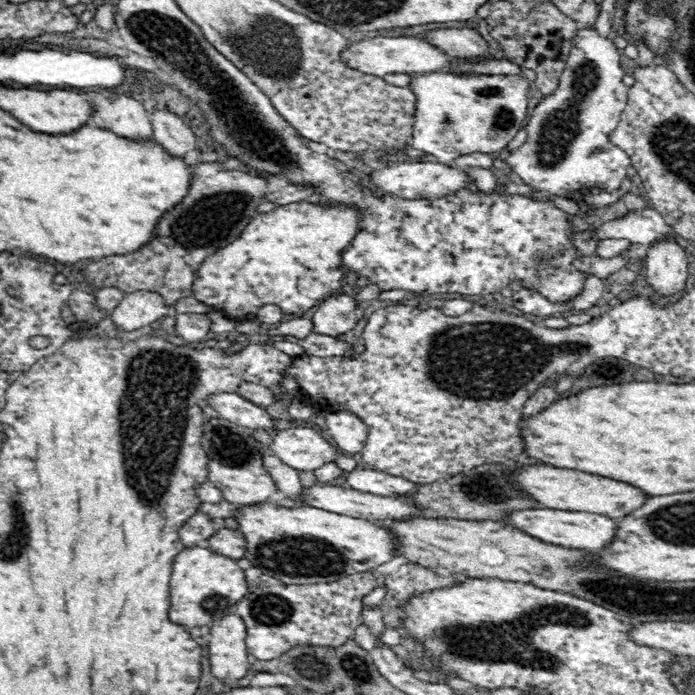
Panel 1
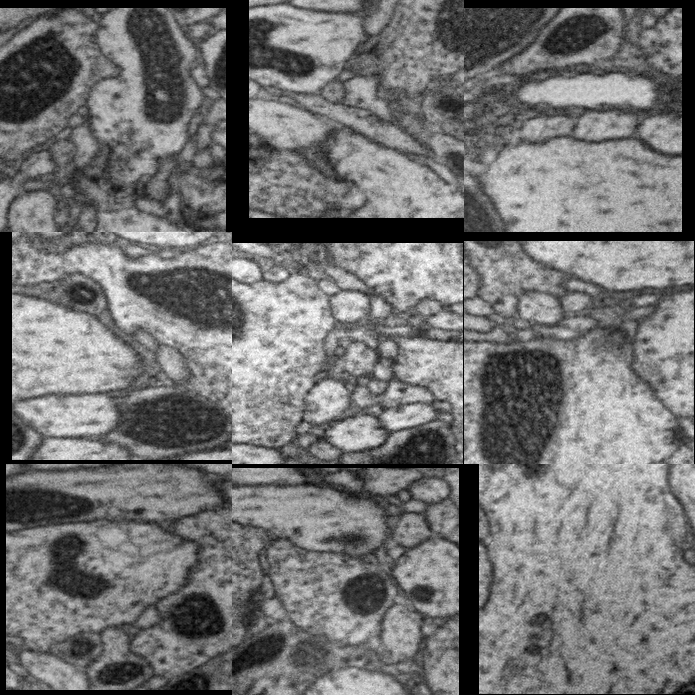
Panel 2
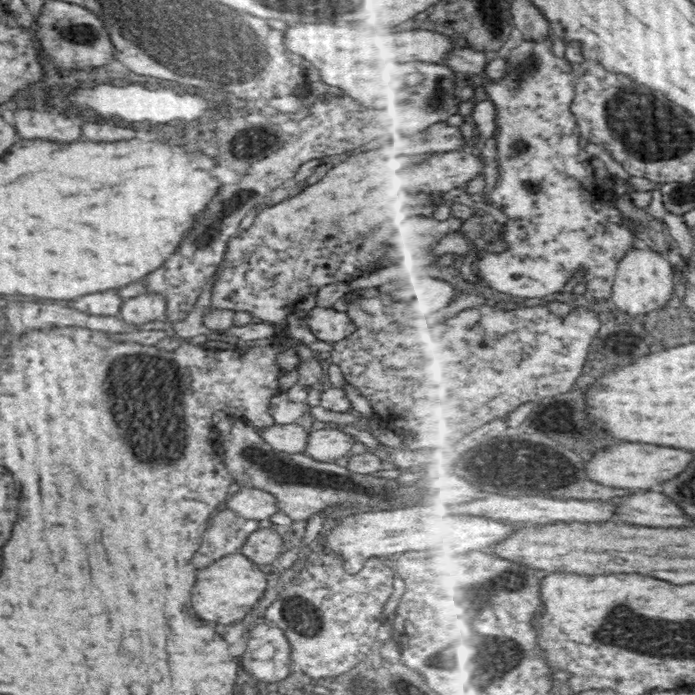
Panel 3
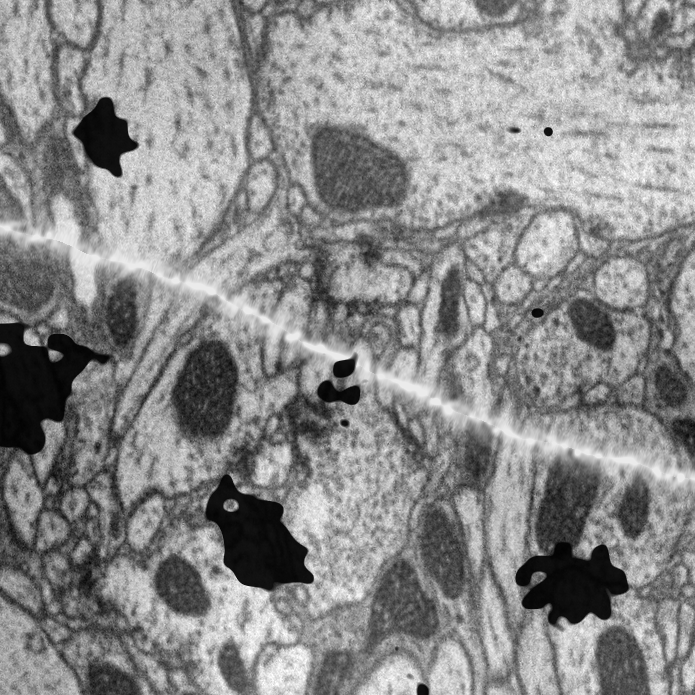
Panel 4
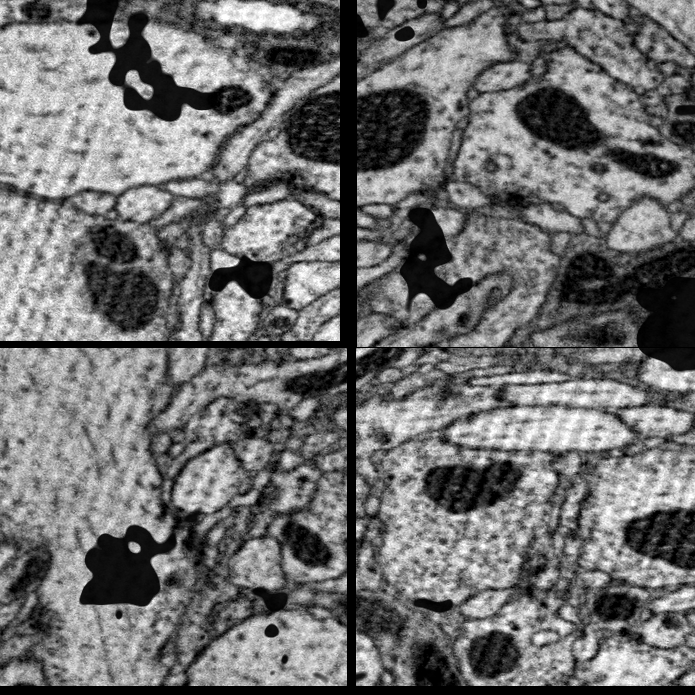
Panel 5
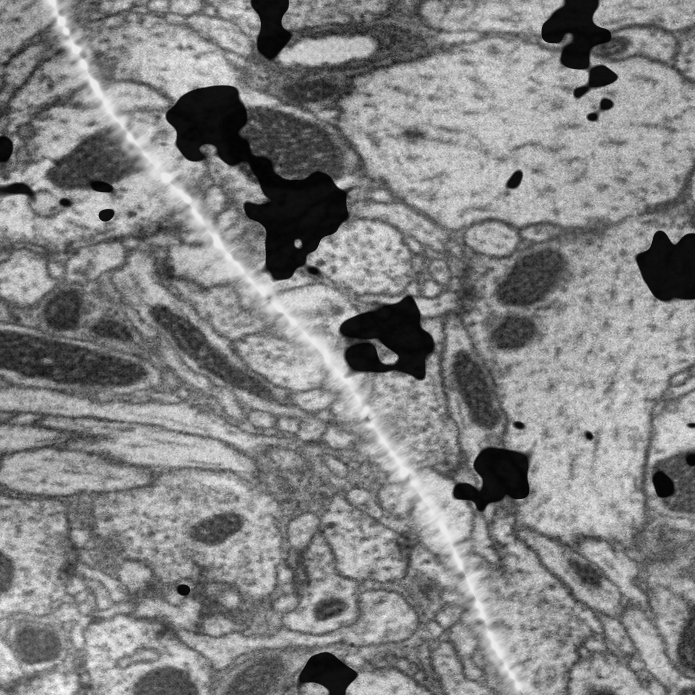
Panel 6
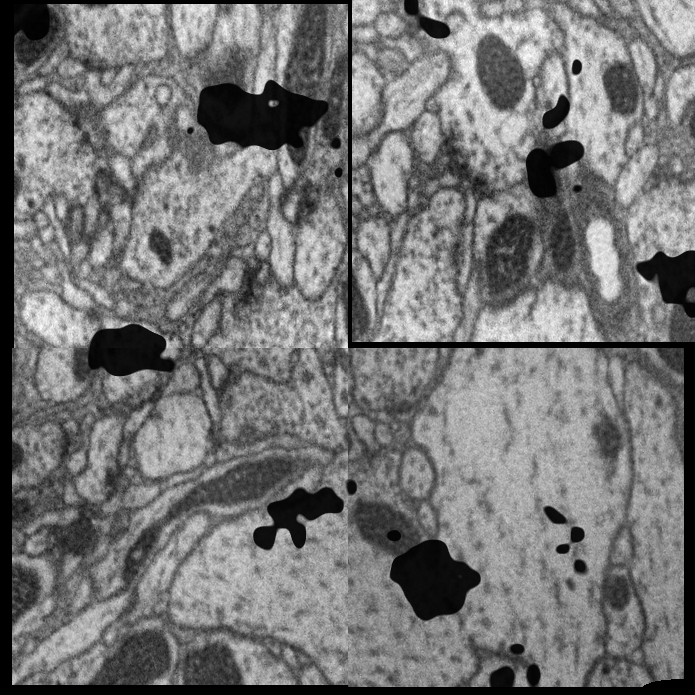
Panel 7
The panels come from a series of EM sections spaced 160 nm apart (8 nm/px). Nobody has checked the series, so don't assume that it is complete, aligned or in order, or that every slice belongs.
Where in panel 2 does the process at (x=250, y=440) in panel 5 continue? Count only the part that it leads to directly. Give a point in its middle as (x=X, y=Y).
(x=412, y=529)

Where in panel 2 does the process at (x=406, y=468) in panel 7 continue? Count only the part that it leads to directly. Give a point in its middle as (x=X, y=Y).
(x=538, y=308)

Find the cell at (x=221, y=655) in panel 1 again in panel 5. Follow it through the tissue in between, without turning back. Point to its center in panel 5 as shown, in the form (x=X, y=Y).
(x=257, y=565)

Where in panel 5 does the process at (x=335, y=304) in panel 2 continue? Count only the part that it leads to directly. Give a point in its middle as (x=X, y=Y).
(x=362, y=254)

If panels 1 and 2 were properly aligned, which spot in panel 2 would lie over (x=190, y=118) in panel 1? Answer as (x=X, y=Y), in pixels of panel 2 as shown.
(x=524, y=123)

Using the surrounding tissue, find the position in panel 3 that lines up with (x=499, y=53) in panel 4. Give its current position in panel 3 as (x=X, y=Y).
(x=38, y=546)

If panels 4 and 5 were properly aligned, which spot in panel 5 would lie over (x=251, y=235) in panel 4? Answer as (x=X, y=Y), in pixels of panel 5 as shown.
(x=182, y=193)

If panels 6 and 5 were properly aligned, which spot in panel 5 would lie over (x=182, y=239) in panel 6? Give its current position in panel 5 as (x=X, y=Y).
(x=489, y=205)

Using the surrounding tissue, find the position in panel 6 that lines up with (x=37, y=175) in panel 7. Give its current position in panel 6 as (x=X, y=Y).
(x=160, y=639)

